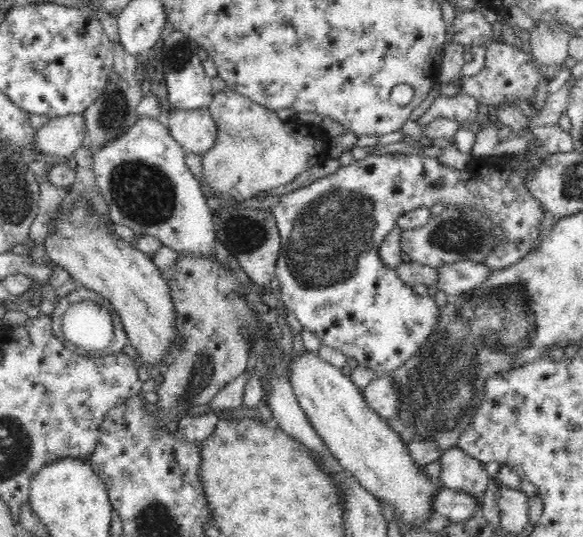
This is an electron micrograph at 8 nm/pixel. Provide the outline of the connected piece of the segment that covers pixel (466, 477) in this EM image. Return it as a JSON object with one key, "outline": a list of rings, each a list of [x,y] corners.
{"outline":[[[453,447],[442,454],[440,464],[440,480],[445,487],[475,497],[481,496],[487,490],[491,478],[486,467],[461,448]]]}

